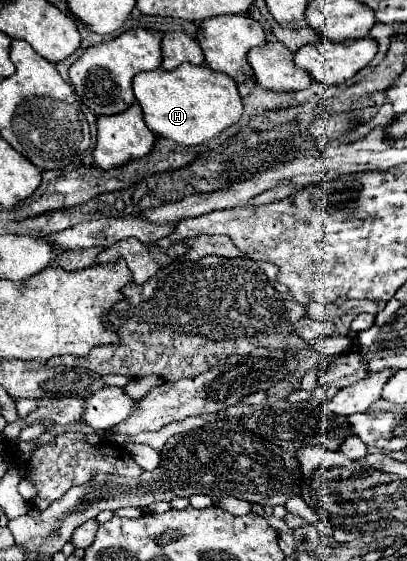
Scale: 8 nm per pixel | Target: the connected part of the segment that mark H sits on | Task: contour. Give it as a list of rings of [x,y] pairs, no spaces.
[[[181,64],[169,72],[161,68],[139,72],[133,78],[133,90],[143,108],[147,128],[155,136],[169,138],[181,146],[195,146],[211,140],[231,124],[239,122],[243,112],[243,102],[235,80],[207,66]]]

